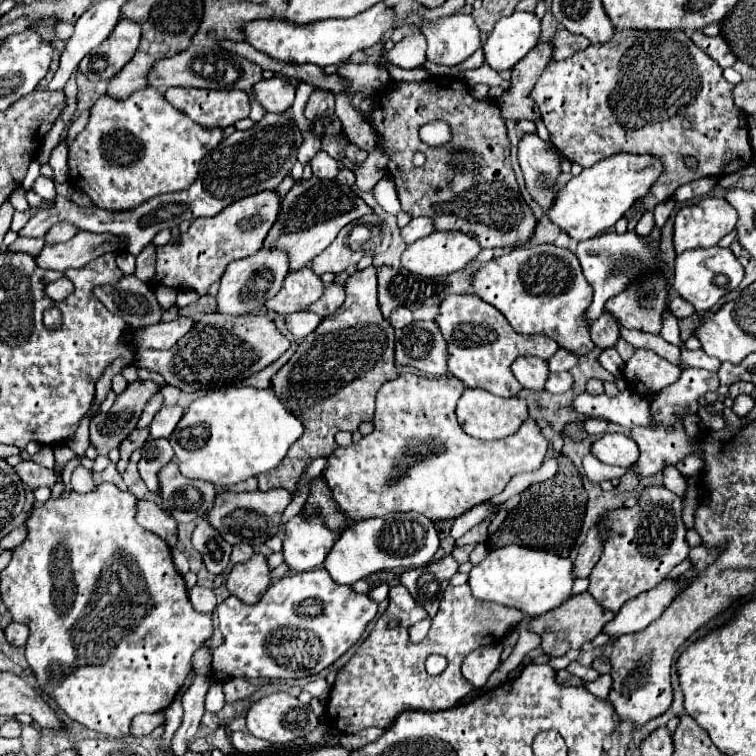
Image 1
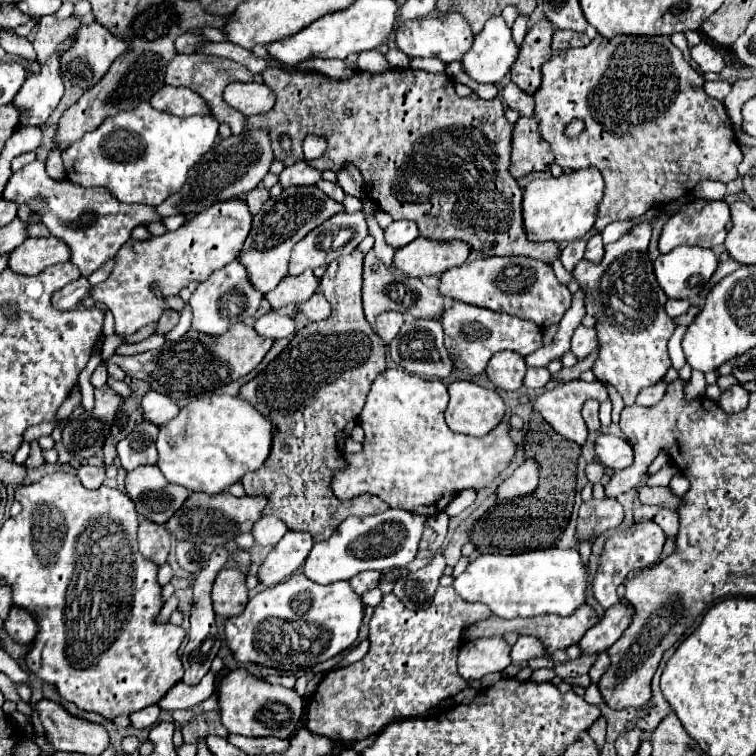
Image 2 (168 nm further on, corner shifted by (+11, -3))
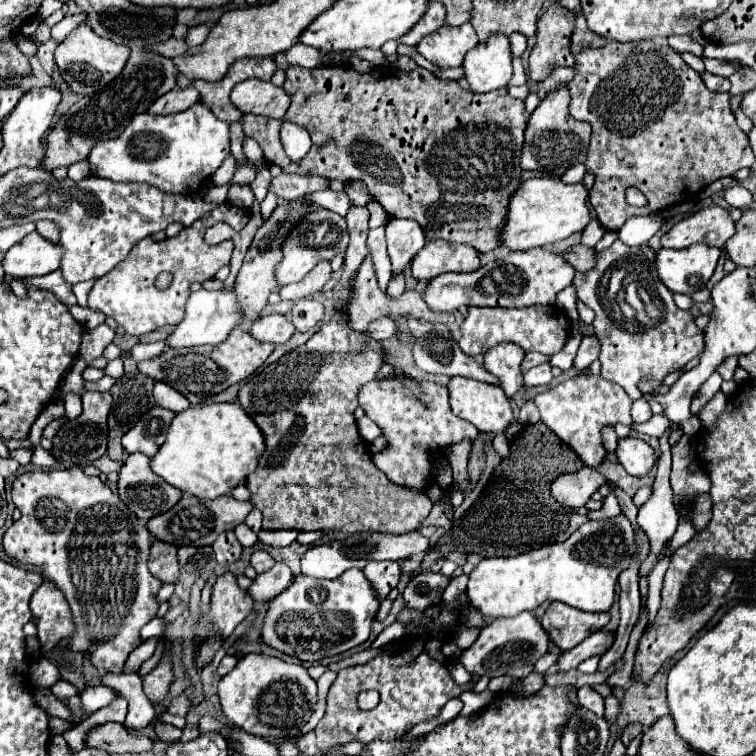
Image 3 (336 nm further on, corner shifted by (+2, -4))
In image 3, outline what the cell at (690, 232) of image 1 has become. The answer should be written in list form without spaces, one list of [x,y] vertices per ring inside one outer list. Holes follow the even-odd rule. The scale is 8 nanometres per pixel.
[[[713,205],[673,225],[671,231],[661,237],[661,247],[683,249],[693,243],[723,247],[725,241],[733,235],[735,235],[735,223],[729,211]]]

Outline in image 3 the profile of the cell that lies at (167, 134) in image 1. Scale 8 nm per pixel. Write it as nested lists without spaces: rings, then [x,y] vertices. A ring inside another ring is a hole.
[[[197,101],[189,109],[161,117],[141,113],[125,127],[117,139],[101,141],[89,155],[91,175],[125,183],[147,183],[165,193],[197,193],[205,187],[217,167],[231,153],[229,123],[213,115],[213,111]]]

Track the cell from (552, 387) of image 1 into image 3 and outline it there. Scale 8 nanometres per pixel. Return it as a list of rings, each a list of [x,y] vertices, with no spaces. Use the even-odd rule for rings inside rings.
[[[541,363],[533,369],[529,369],[525,375],[523,375],[523,381],[525,381],[525,387],[537,387],[537,385],[549,385],[553,379],[551,375],[551,365],[549,363]]]

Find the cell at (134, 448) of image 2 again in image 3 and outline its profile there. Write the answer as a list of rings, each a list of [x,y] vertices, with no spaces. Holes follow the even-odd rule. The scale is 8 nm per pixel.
[[[153,407],[147,411],[137,425],[133,425],[123,435],[123,447],[127,453],[141,451],[147,457],[153,457],[157,453],[157,447],[165,441],[169,423],[173,421],[175,413],[163,407]]]

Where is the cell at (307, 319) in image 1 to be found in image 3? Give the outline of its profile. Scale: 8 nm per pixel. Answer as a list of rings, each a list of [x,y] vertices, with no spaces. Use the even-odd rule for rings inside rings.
[[[265,315],[265,317],[259,317],[251,325],[249,333],[253,335],[253,339],[257,339],[261,343],[279,345],[279,343],[289,341],[289,337],[295,331],[293,331],[293,325],[283,315]]]

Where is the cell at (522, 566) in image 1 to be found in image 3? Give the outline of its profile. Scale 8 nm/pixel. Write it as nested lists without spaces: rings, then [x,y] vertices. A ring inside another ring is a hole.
[[[621,513],[617,517],[605,521],[591,521],[587,519],[569,539],[563,543],[553,543],[549,547],[541,547],[537,551],[523,553],[519,557],[493,557],[483,559],[471,573],[467,585],[467,597],[471,605],[481,611],[487,619],[499,617],[515,617],[521,611],[535,611],[543,601],[565,601],[581,611],[609,611],[615,599],[615,585],[619,573],[631,565],[631,559],[637,559],[637,543],[635,543],[637,529],[631,521]]]

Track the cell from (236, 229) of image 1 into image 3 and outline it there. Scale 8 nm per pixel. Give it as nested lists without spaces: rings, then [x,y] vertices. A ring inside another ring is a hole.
[[[225,203],[205,213],[197,223],[185,227],[173,239],[163,239],[163,241],[153,241],[151,237],[143,239],[141,243],[137,243],[137,247],[133,247],[127,259],[121,261],[109,275],[95,281],[93,289],[89,291],[89,307],[115,319],[117,325],[125,327],[127,335],[135,337],[155,331],[163,325],[177,325],[185,315],[185,303],[187,297],[191,295],[191,285],[195,281],[213,279],[215,273],[221,267],[229,265],[231,259],[233,241],[227,239],[217,245],[207,245],[203,239],[205,231],[217,221],[225,221],[235,231],[241,231],[247,225],[249,217],[251,213],[247,209],[239,209],[235,205]],[[163,271],[169,271],[173,275],[173,283],[167,289],[157,289],[155,279]]]

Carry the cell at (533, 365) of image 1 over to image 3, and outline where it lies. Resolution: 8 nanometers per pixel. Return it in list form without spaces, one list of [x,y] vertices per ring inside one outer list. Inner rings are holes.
[[[497,343],[483,353],[483,367],[501,379],[501,387],[509,397],[523,387],[523,375],[519,371],[521,361],[523,351],[515,343]]]

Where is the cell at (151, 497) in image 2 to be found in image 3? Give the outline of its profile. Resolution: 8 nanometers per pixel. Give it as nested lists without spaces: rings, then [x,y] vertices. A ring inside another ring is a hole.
[[[143,453],[127,455],[119,471],[117,493],[141,521],[147,521],[161,511],[169,511],[169,507],[181,499],[181,491],[149,471],[149,457]]]

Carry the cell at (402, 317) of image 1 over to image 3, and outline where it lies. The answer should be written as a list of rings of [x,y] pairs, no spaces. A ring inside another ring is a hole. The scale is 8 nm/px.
[[[379,317],[379,319],[371,321],[367,331],[365,331],[365,335],[369,335],[375,341],[385,341],[385,339],[393,337],[395,333],[397,333],[397,327],[395,327],[395,321],[391,317]]]

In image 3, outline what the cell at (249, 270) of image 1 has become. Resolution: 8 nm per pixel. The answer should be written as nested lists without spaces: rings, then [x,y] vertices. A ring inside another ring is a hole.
[[[233,289],[231,291],[197,291],[191,293],[185,309],[183,321],[175,327],[175,331],[167,337],[167,347],[177,349],[177,347],[195,347],[195,345],[217,345],[227,339],[229,331],[241,323],[241,309],[237,307]]]

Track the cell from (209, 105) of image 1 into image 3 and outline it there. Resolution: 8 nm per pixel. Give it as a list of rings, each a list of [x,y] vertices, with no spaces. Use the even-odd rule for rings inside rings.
[[[193,85],[185,87],[185,89],[171,89],[169,93],[161,95],[151,107],[149,107],[149,113],[155,113],[155,115],[171,115],[171,113],[179,113],[179,111],[185,111],[189,109],[193,103],[199,101],[199,95],[197,95],[197,89]]]

